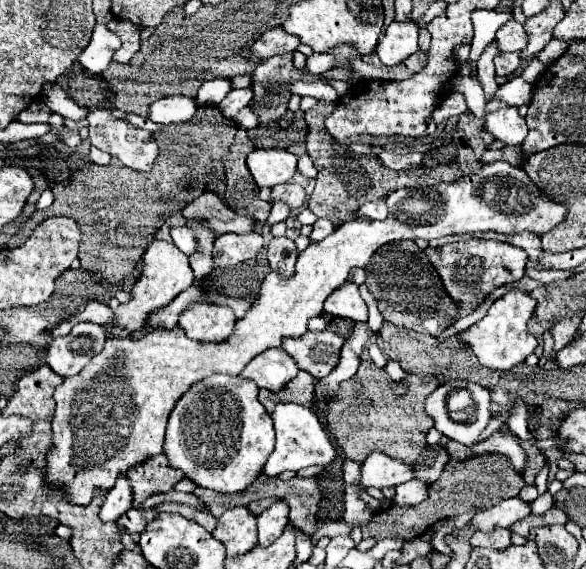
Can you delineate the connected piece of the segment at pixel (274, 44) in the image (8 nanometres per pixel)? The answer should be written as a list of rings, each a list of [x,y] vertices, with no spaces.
[[[270,28],[266,30],[252,46],[250,50],[250,66],[256,68],[262,64],[266,58],[274,54],[284,54],[284,52],[294,52],[298,48],[300,40],[294,38],[292,34],[286,34],[282,28]]]

